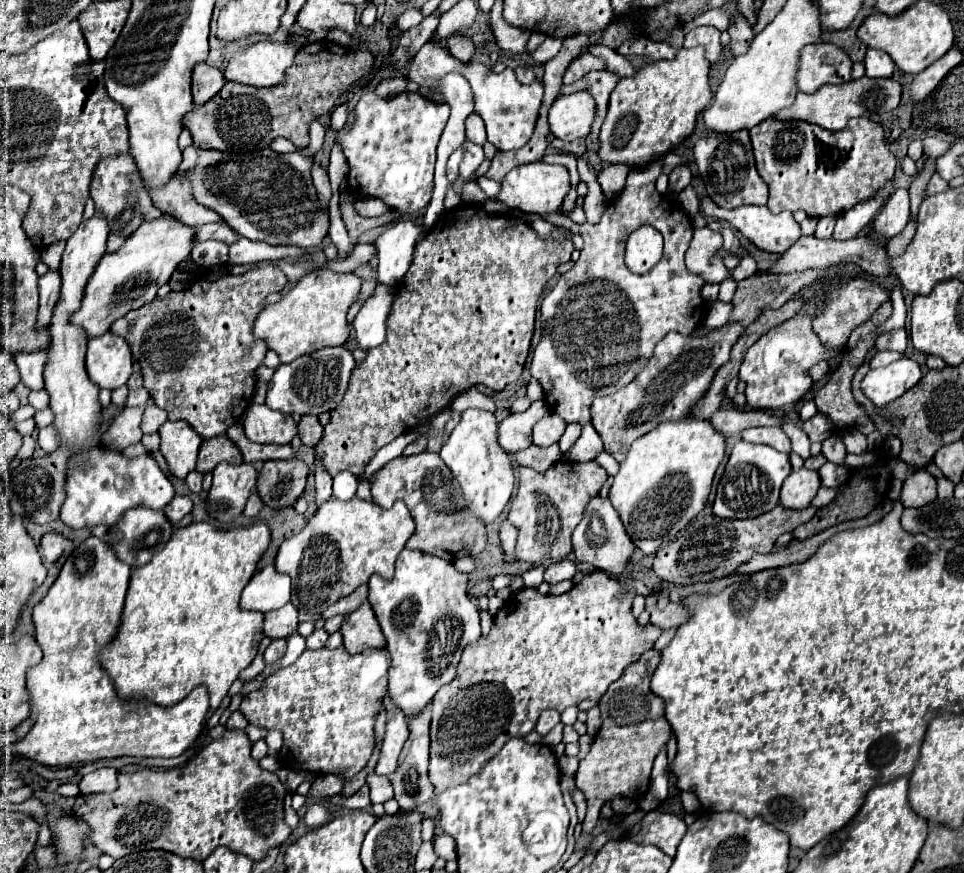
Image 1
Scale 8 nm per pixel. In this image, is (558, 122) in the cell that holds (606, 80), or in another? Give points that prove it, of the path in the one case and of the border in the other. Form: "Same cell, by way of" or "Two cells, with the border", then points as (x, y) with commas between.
Two cells, with the border (586, 90), (590, 92), (591, 96), (593, 96), (594, 103), (596, 103), (597, 107), (597, 115), (594, 119), (594, 124), (589, 137)

